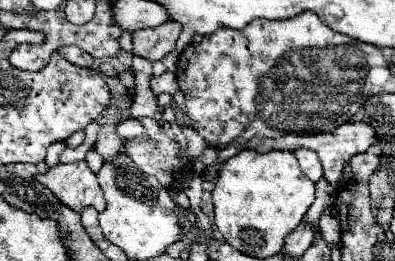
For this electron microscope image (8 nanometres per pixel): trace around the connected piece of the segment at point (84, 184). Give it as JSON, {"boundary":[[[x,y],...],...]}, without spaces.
{"boundary":[[[85,160],[73,164],[57,164],[47,174],[39,174],[37,182],[49,188],[65,206],[81,212],[93,206],[97,212],[105,210],[105,198],[97,176],[91,172]]]}

